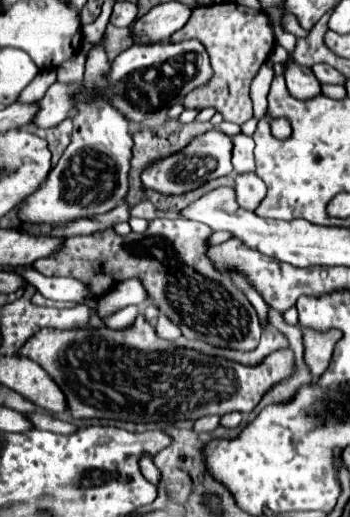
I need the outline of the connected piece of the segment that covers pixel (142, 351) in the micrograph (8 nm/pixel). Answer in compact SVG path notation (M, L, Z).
M141 313L131 327L119 331L107 327L47 327L27 339L19 355L39 363L51 375L75 419L105 417L133 423L199 419L231 411L249 413L269 387L293 371L293 351L289 347L273 351L253 367L241 365L159 339Z

